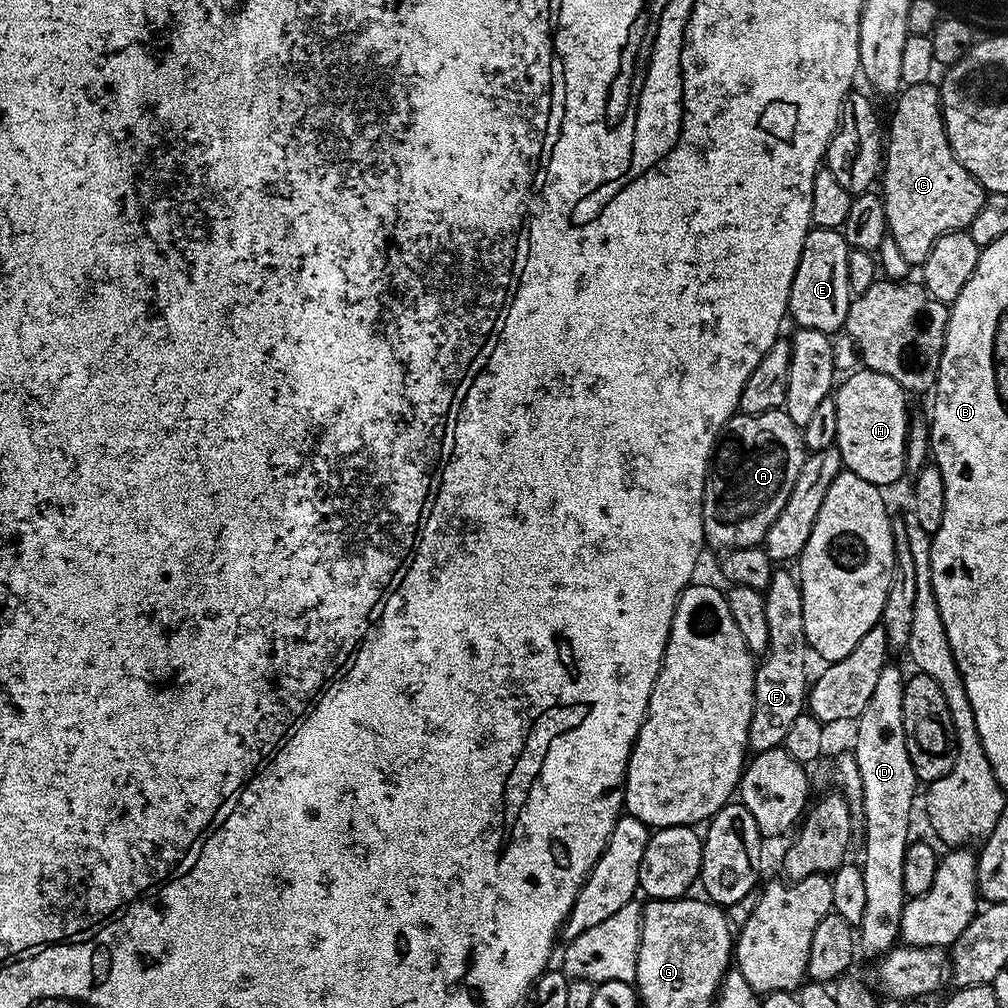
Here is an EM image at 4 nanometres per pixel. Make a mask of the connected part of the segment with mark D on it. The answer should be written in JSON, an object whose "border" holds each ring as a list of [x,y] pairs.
{"border":[[[895,663],[885,664],[882,674],[878,674],[878,683],[874,685],[874,694],[870,694],[870,702],[866,702],[866,710],[862,710],[860,719],[855,721],[856,748],[854,755],[858,762],[858,774],[862,774],[862,790],[864,791],[864,881],[866,882],[866,914],[862,914],[862,922],[858,926],[858,944],[868,952],[883,954],[889,952],[900,940],[900,923],[902,910],[906,903],[902,886],[902,862],[910,843],[908,827],[912,824],[912,803],[917,803],[918,781],[914,774],[912,755],[908,752],[908,732],[904,728],[902,714],[902,694],[904,693],[905,673],[900,673]]]}

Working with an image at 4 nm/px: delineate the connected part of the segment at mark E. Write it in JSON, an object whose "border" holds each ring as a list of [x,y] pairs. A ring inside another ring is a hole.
{"border":[[[809,227],[788,299],[788,316],[796,319],[795,323],[799,327],[829,334],[836,334],[836,331],[839,333],[843,329],[848,305],[852,303],[853,297],[848,290],[846,270],[849,251],[843,231]]]}

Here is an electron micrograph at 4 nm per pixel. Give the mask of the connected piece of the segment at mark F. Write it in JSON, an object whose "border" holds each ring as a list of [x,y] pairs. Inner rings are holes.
{"border":[[[780,566],[773,571],[770,586],[763,591],[770,642],[768,651],[762,656],[764,664],[755,665],[752,681],[754,710],[750,718],[750,734],[746,741],[753,753],[765,752],[783,745],[794,718],[798,718],[798,714],[805,711],[810,691],[810,649],[806,638],[806,622],[802,619],[802,590],[797,573],[787,572],[784,568],[787,567]]]}

